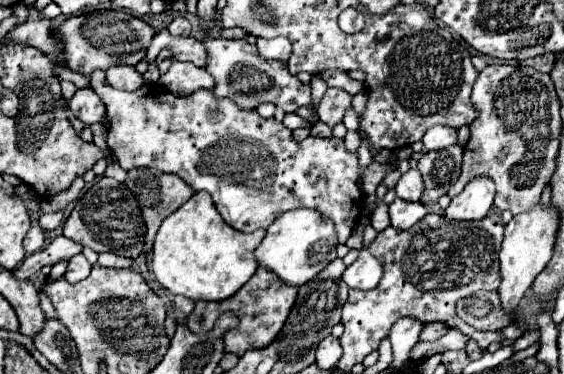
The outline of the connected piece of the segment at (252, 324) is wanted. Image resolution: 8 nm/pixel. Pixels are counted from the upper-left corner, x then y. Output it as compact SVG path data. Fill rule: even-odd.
M259 267L257 273L233 297L229 297L225 301L199 301L193 309L193 313L187 317L187 325L193 333L207 333L209 329L213 329L213 323L217 321L217 317L223 311L235 311L239 317L239 327L227 331L223 341L225 341L225 349L229 353L243 357L243 353L247 353L247 349L265 349L265 345L275 341L275 337L279 335L279 331L283 329L283 325L289 317L289 309L293 307L295 297L297 297L295 287L289 287L271 271ZM199 317L203 317L205 321L199 323Z

